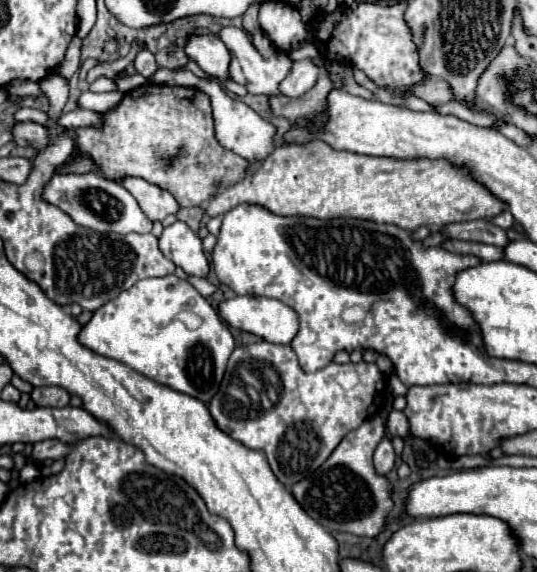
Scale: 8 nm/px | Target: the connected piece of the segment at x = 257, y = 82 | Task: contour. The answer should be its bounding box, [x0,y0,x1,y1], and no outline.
[219,26,291,96]

